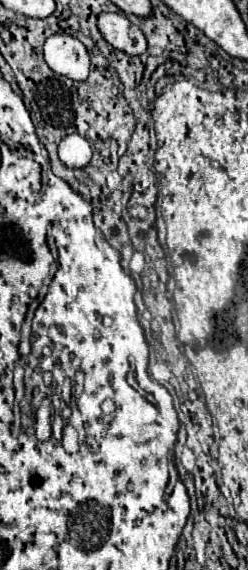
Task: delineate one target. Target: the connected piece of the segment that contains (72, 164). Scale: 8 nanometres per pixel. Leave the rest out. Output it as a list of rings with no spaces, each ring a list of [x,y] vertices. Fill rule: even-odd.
[[[79,134],[65,136],[59,144],[59,158],[67,168],[85,168],[91,162],[91,154],[89,142]]]

